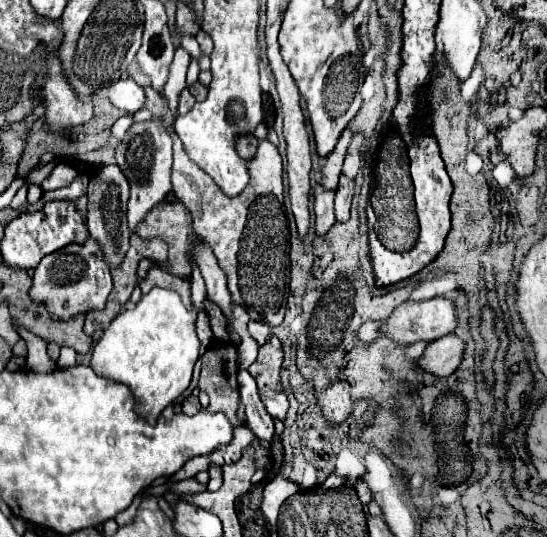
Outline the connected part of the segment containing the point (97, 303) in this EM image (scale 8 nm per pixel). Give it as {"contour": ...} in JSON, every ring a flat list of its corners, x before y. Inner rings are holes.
{"contour":[[94,240,86,244,68,244,40,260,32,274,30,300,34,304,46,306,52,320,66,322,78,314,88,314,90,310,102,310,108,294,112,292,112,276,106,268,102,250]]}

